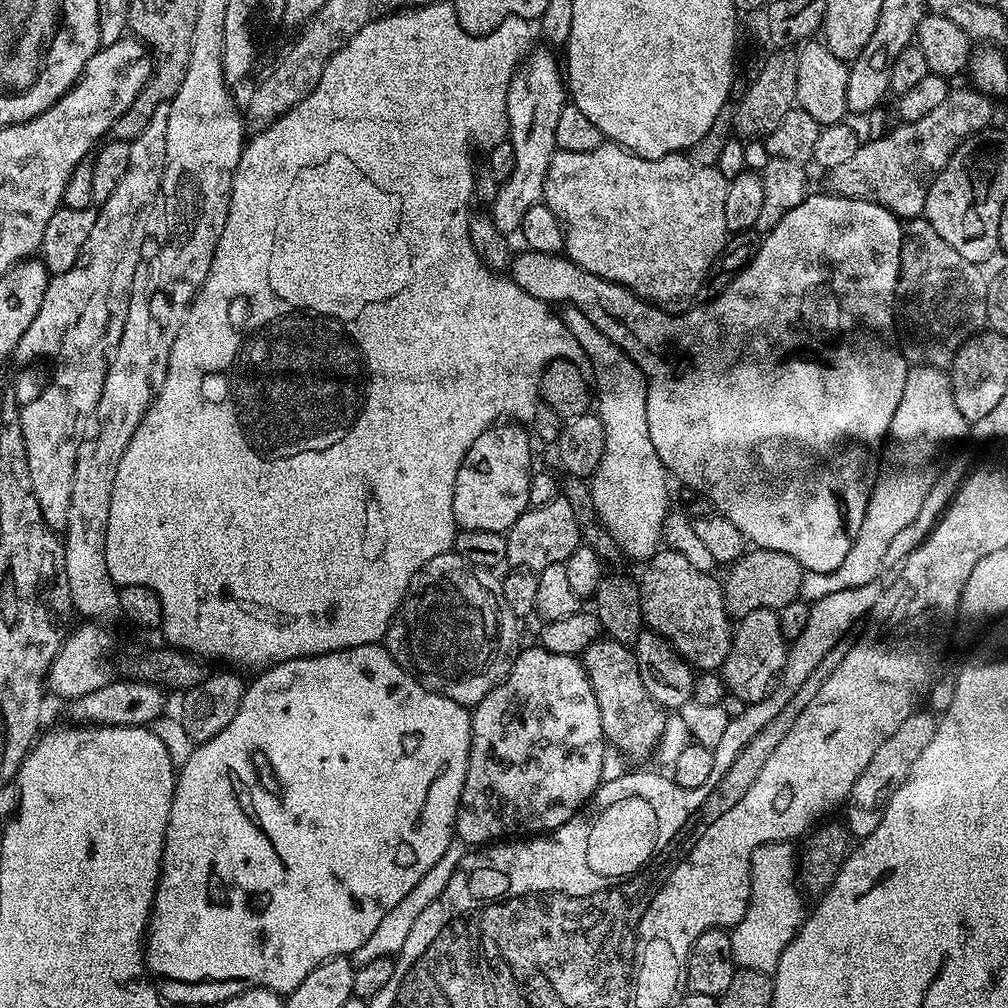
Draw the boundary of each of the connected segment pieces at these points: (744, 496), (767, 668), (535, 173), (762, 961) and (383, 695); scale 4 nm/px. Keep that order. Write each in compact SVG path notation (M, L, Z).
M808 194L800 205L794 207L786 214L773 229L759 241L756 253L753 254L748 264L727 286L722 289L717 296L705 299L704 304L700 304L697 308L692 308L689 312L680 312L677 316L671 316L671 311L665 310L663 307L655 304L650 304L646 300L640 299L626 286L610 282L606 278L598 278L594 274L590 274L590 270L582 270L582 266L578 266L574 261L569 260L567 255L557 254L554 252L534 252L531 250L518 251L511 257L510 278L522 290L526 290L526 294L530 294L534 298L544 300L550 306L568 305L578 310L582 310L582 314L586 314L586 318L590 318L590 322L594 322L594 326L598 326L598 330L602 330L602 334L606 334L606 338L610 338L610 342L618 345L629 358L640 367L642 374L648 379L648 389L646 390L646 422L650 426L650 442L654 442L654 450L658 450L658 458L662 458L665 468L673 477L676 476L684 483L685 489L699 492L701 495L709 499L713 504L715 511L719 513L723 519L729 520L734 526L738 526L738 530L744 536L745 541L749 545L765 548L766 550L778 550L782 554L790 554L790 558L798 558L800 565L804 567L805 572L829 572L830 570L838 570L838 566L842 566L842 562L846 559L846 554L850 554L850 546L854 546L854 540L858 538L858 530L862 530L862 518L866 518L866 506L870 502L870 494L876 485L876 478L882 471L882 449L885 447L888 440L888 427L892 421L894 410L898 410L898 402L902 402L902 390L906 390L906 378L908 377L908 369L910 367L907 360L904 358L904 353L900 351L897 340L898 333L896 330L896 287L898 286L898 278L900 277L900 255L902 254L902 238L904 237L904 229L901 221L890 210L886 210L882 206L878 206L874 202L866 202L865 200L855 200L854 198L846 198L845 196L833 196L831 194L823 194L824 196L814 196Z
M773 609L754 610L751 614L739 617L735 621L732 645L724 659L722 677L724 687L733 696L747 706L765 700L772 691L779 675L788 661L789 645L784 644L784 628Z
M533 51L517 68L508 87L508 134L514 146L514 170L497 188L492 200L490 217L497 230L505 234L519 233L522 218L530 206L541 203L544 186L548 183L546 170L550 170L550 158L557 152L554 129L558 126L558 114L566 103L566 88L562 83L562 68L548 52Z
M785 842L767 844L754 850L748 909L730 932L732 960L737 969L775 973L778 958L782 958L782 950L790 946L800 925L804 923L806 907L800 901L802 892L798 887L798 856L792 847L791 843Z
M379 643L359 644L346 650L323 652L321 656L287 660L281 664L273 664L271 668L263 669L257 676L260 677L253 684L249 683L245 687L244 697L238 706L238 714L230 718L230 726L226 726L222 734L214 734L214 738L210 738L204 744L195 745L190 758L186 758L184 765L178 769L176 789L170 806L170 818L166 826L164 853L160 859L160 876L156 879L152 917L148 919L148 931L144 938L144 966L147 975L155 984L157 992L168 1002L173 1000L176 1004L216 1004L220 1006L226 998L247 988L269 988L281 994L292 992L294 986L298 986L298 982L302 982L302 978L310 974L310 970L314 970L324 961L333 960L335 956L351 957L355 954L358 946L362 946L362 942L366 942L366 938L370 938L370 934L378 930L378 922L382 922L382 918L386 918L386 914L390 914L390 910L394 910L394 906L398 906L398 902L402 902L402 898L406 898L406 894L410 894L410 890L418 886L418 878L422 878L422 874L426 874L426 870L430 870L430 866L434 866L434 862L438 862L438 858L442 858L442 854L446 854L448 847L454 843L456 815L460 809L462 786L466 782L468 755L472 741L472 713L465 705L423 688L409 672L402 670L402 666L398 666L398 662L394 662L387 648Z

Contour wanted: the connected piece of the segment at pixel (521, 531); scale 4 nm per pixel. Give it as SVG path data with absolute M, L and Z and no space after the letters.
M557 498L554 502L546 502L546 506L529 507L527 512L514 522L514 526L506 533L507 563L516 570L527 570L540 573L546 566L563 564L574 554L574 550L582 543L580 527L574 518L574 510L570 510L570 502Z

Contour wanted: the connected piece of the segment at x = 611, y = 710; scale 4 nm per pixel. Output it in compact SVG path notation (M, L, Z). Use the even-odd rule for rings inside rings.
M601 638L583 652L582 665L598 704L605 741L611 747L613 744L617 748L613 749L625 761L651 757L660 745L666 712L652 701L650 694L646 694L646 686L642 686L642 674L638 674L635 651L616 640Z

